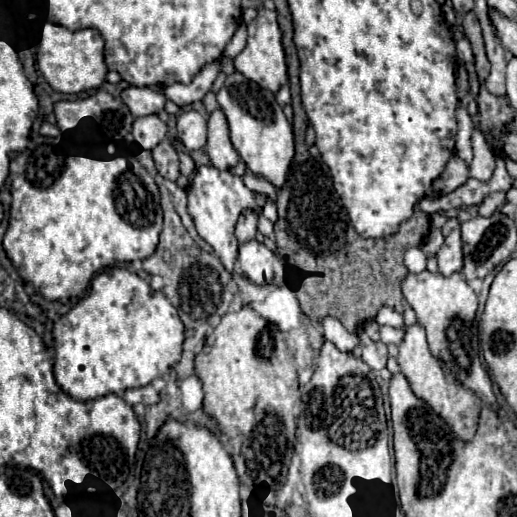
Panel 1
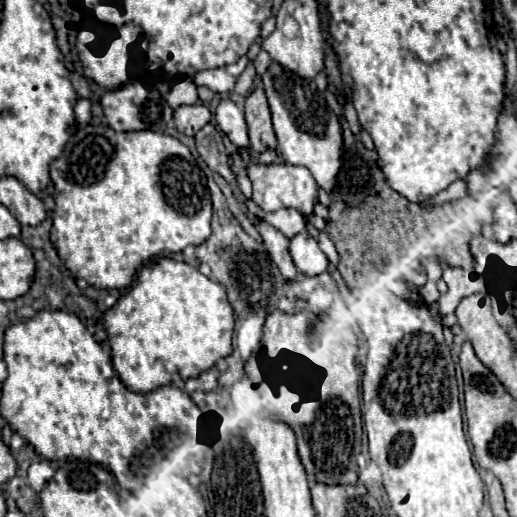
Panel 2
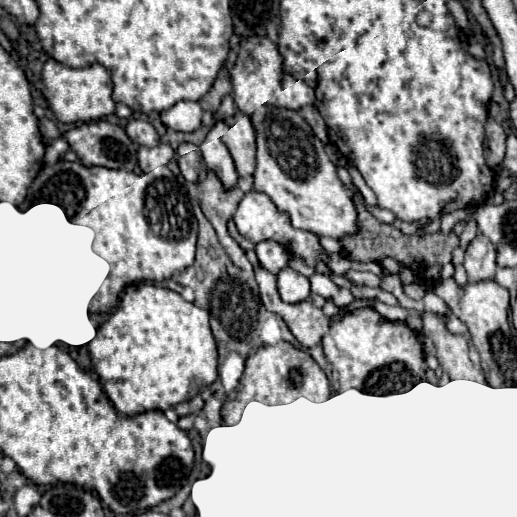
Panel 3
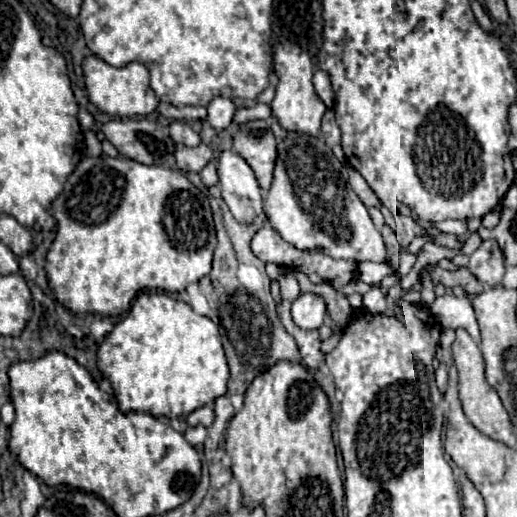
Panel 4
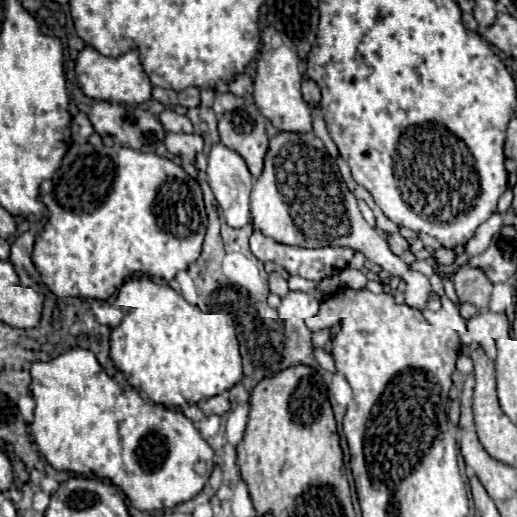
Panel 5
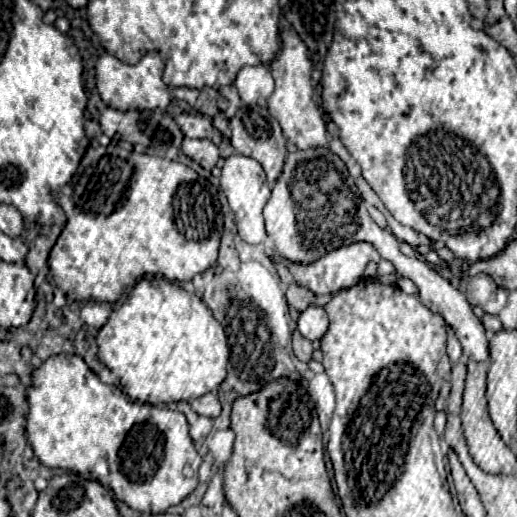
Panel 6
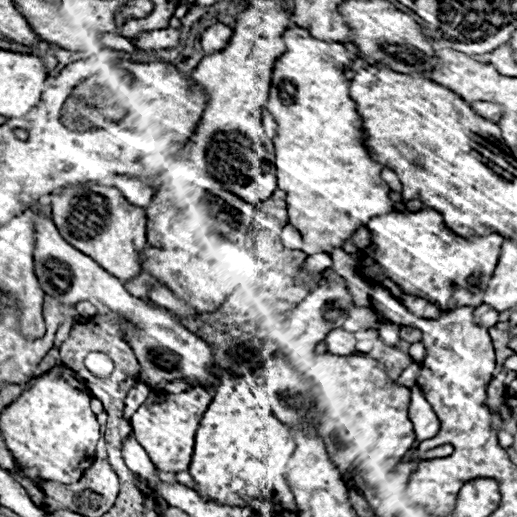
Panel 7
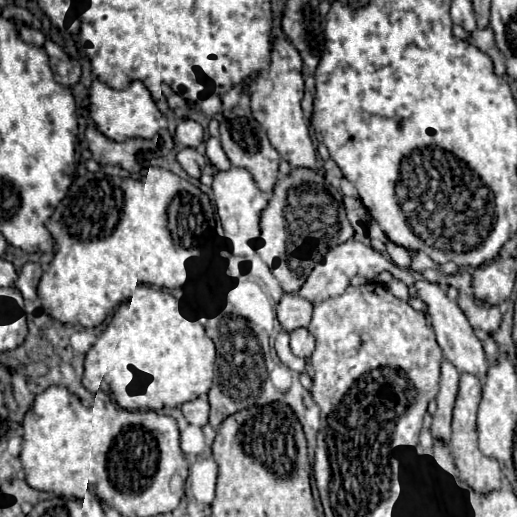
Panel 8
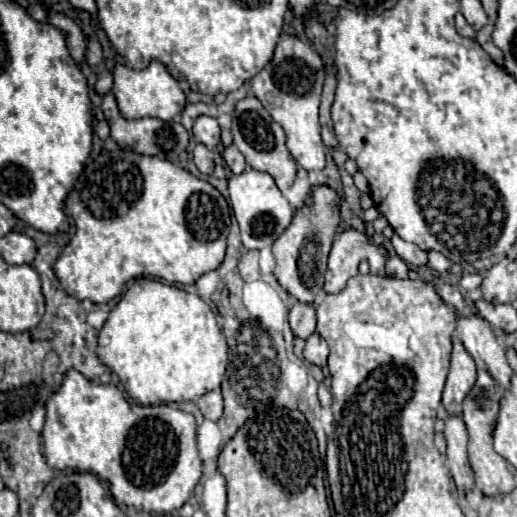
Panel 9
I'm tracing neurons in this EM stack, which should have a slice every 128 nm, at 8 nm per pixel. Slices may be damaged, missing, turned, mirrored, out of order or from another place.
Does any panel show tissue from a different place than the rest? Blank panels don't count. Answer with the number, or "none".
7

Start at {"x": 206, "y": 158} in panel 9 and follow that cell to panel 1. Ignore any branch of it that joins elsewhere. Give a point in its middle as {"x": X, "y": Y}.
{"x": 149, "y": 133}

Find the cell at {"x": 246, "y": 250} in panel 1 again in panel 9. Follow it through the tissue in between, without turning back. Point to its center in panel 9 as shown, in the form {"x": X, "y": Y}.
{"x": 316, "y": 352}

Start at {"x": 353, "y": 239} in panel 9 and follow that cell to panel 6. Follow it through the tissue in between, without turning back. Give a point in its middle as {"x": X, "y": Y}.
{"x": 344, "y": 268}

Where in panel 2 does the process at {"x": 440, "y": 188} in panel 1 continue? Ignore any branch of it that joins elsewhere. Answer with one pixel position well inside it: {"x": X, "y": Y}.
{"x": 511, "y": 133}

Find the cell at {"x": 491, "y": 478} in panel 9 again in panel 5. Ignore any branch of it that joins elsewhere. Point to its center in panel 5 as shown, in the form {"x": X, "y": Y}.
{"x": 501, "y": 438}

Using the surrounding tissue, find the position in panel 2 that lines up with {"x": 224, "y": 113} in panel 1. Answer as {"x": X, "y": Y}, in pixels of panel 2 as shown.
{"x": 260, "y": 93}

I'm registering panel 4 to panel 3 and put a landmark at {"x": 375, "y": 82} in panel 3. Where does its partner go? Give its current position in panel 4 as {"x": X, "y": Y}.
{"x": 393, "y": 98}

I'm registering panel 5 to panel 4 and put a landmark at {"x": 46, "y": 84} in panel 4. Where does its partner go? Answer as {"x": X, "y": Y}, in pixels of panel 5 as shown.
{"x": 32, "y": 68}

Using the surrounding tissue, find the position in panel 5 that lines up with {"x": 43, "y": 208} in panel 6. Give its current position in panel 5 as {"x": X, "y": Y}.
{"x": 30, "y": 206}

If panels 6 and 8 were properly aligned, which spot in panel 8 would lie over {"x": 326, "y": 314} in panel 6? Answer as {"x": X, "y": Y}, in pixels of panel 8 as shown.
{"x": 314, "y": 321}

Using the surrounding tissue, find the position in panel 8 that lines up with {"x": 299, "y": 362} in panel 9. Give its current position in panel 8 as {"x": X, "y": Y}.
{"x": 287, "y": 369}

